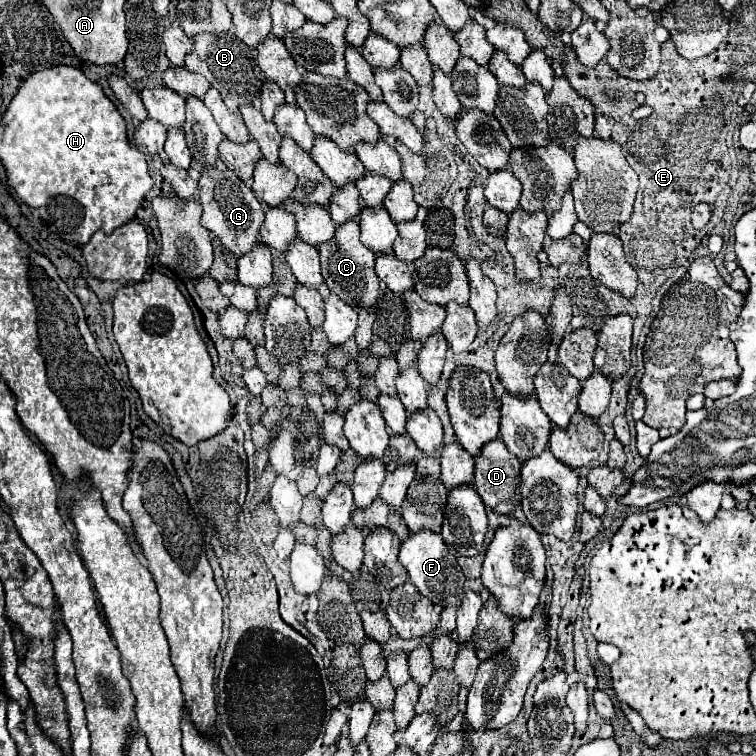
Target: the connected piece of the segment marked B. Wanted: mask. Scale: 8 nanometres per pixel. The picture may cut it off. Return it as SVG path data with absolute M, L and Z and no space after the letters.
M232 29L222 35L214 35L214 33L196 35L194 49L186 57L186 69L204 75L212 83L212 87L220 91L228 111L234 115L240 115L242 105L252 105L258 99L258 93L262 91L264 85L264 77L258 69L254 51L246 47L242 41L238 41Z

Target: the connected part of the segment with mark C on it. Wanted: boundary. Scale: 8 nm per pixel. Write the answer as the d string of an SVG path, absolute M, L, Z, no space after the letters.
M358 217L340 225L336 229L336 235L332 237L332 241L320 245L318 251L320 251L320 263L322 263L322 277L324 277L324 281L332 293L342 297L342 301L352 305L354 309L372 307L376 303L376 299L380 295L380 291L378 291L380 279L374 273L376 255L360 243Z

